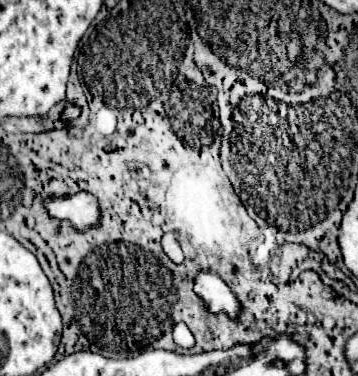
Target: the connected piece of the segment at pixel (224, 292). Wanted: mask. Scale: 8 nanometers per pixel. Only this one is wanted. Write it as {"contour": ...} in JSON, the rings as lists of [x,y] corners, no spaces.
{"contour":[[[199,272],[195,276],[195,292],[199,298],[203,298],[205,306],[211,312],[225,312],[229,316],[237,316],[239,304],[233,296],[233,292],[227,288],[227,284],[219,278],[213,276],[211,272]]]}

